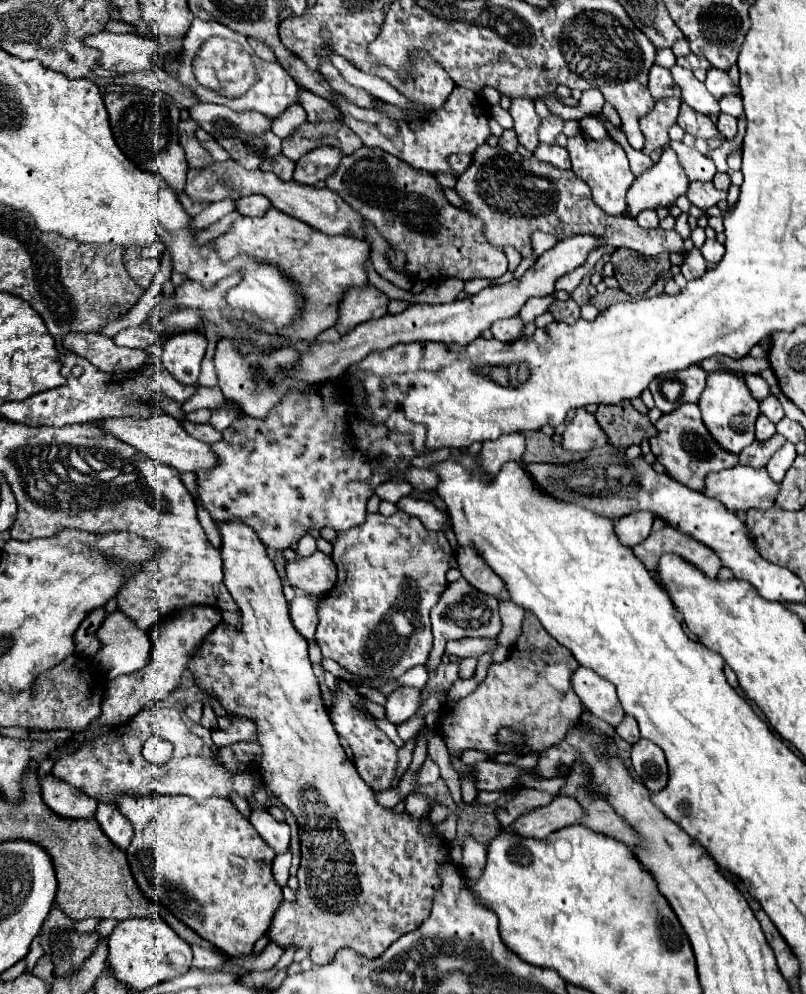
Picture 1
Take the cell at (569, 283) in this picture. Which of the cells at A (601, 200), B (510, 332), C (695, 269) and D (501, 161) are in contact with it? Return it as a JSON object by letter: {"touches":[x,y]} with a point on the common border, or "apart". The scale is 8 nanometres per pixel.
{"A":"apart","B":"apart","C":"apart","D":{"touches":[608,245]}}

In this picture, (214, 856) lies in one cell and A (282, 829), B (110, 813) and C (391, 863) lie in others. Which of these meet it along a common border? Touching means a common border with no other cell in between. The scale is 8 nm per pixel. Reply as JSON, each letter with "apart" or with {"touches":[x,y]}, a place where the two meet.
{"A":{"touches":[261,837]},"B":{"touches":[126,819]},"C":{"touches":[272,916]}}

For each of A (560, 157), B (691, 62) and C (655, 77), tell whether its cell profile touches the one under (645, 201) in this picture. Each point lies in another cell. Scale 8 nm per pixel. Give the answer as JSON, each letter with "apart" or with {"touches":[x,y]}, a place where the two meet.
{"A":"apart","B":"apart","C":"apart"}

